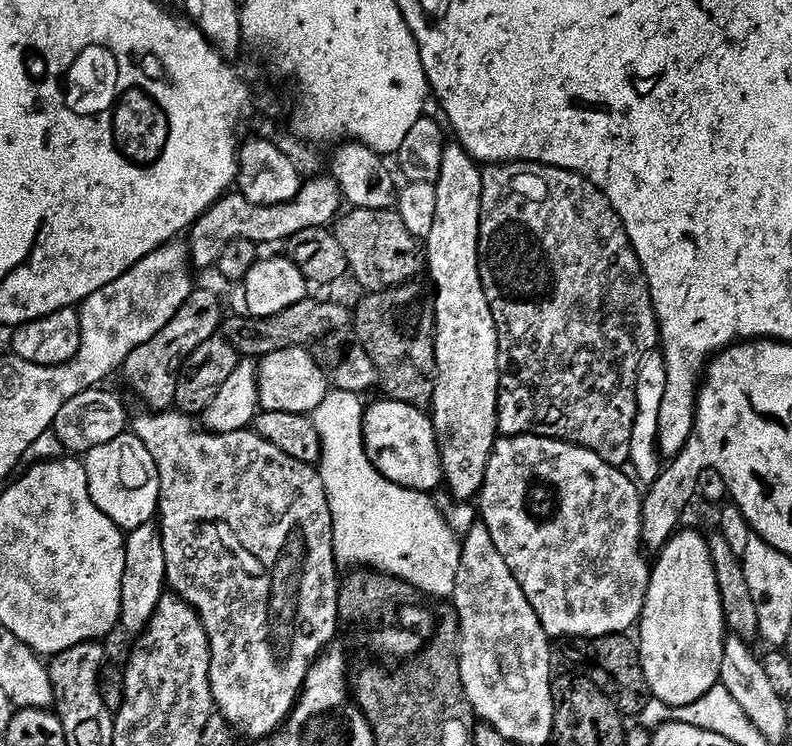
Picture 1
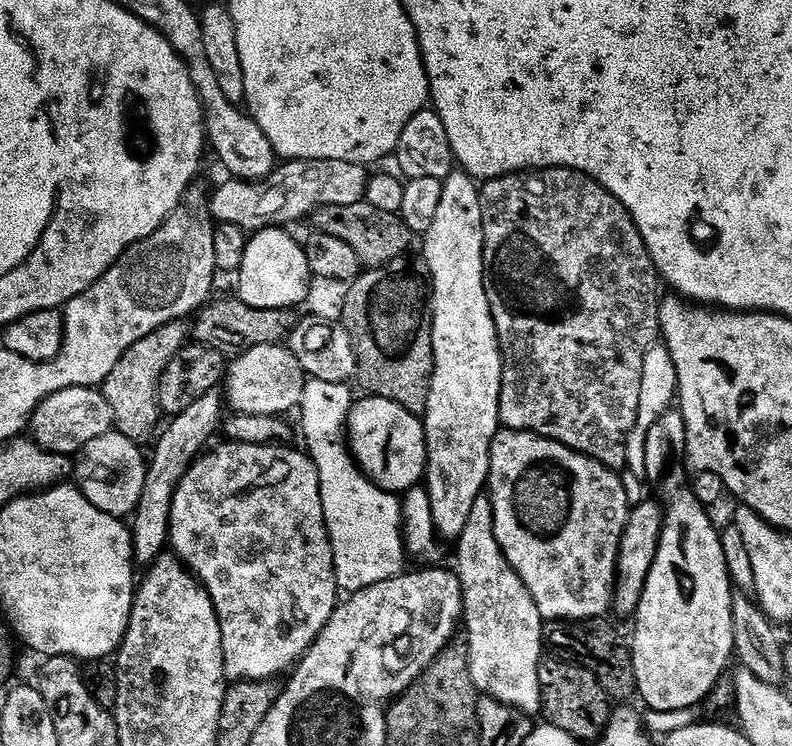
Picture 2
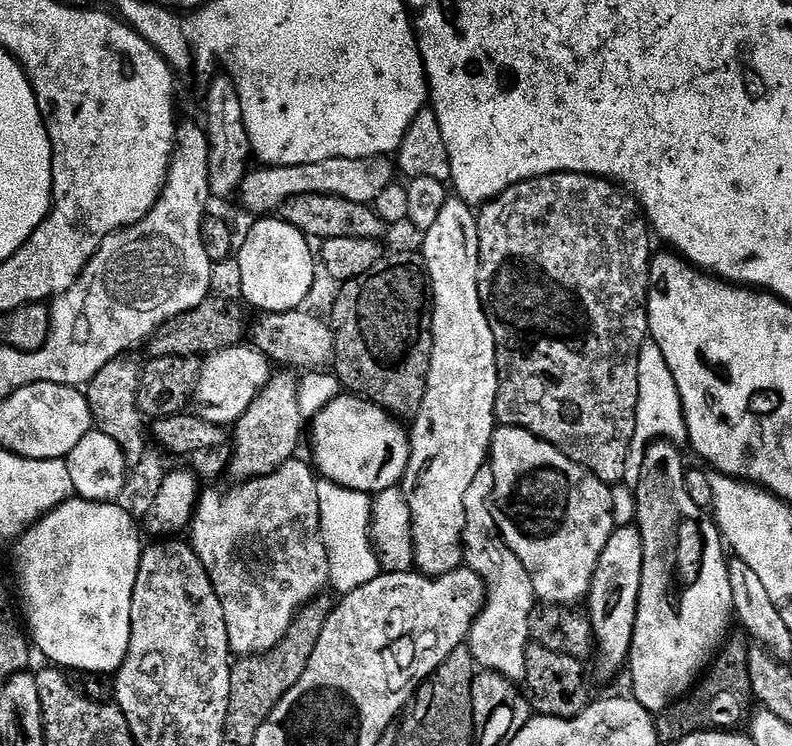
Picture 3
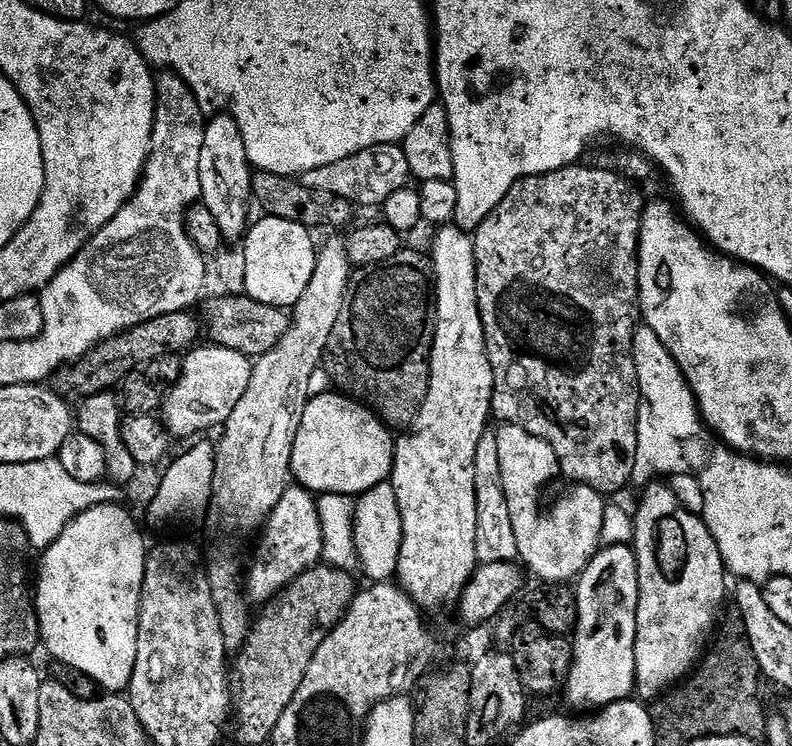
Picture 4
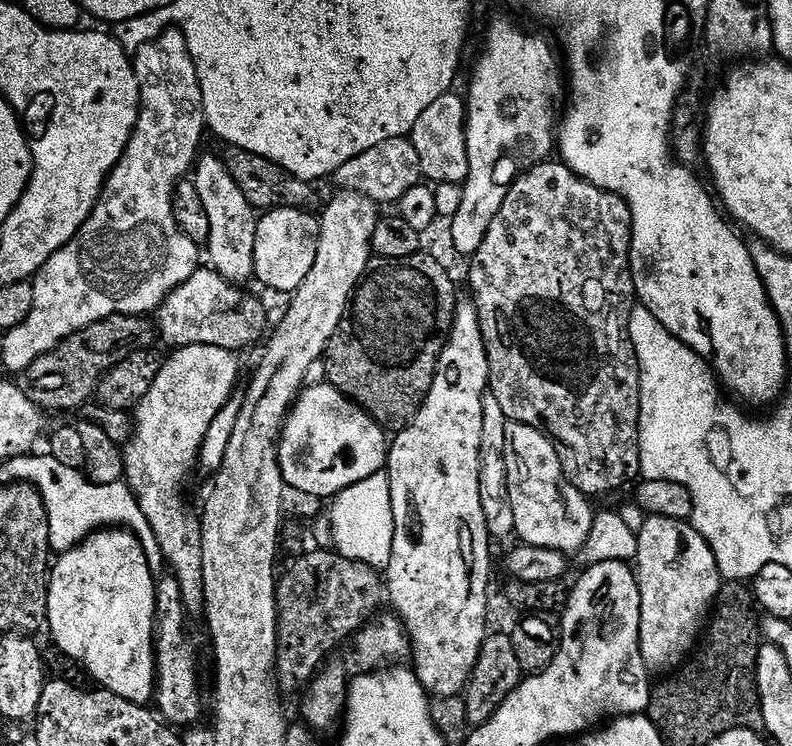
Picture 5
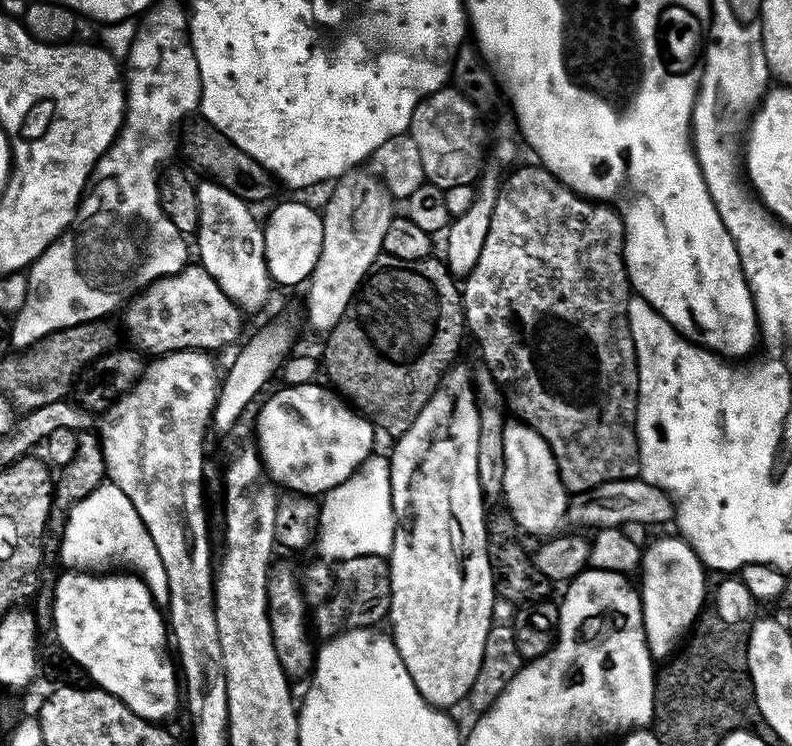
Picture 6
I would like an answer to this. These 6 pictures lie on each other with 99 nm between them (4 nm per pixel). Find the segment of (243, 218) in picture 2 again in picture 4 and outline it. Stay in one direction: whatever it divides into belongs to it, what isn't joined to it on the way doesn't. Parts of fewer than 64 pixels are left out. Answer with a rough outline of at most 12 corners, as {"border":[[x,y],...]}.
{"border":[[379,144],[305,172],[302,183],[383,206],[409,187],[400,144]]}

